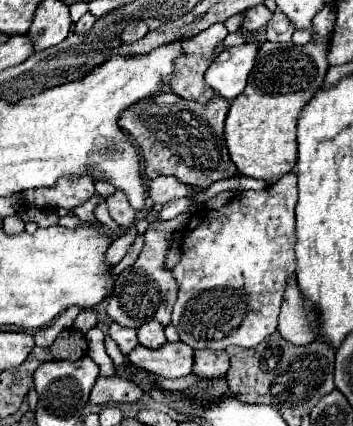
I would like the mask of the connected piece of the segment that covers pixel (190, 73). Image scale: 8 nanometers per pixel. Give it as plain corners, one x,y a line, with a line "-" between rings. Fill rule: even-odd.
214,24
212,28
200,32
200,34
192,36
192,38
188,38
188,40
184,40
184,42
182,42
182,56
176,58
176,70
174,70
170,76
164,78
164,84
166,84
176,96
180,96
180,98
184,98
184,100
208,104
208,102
216,96
216,92
204,82
204,74
206,74
208,66
212,64
214,52
216,52
218,44
226,38
226,34
228,34
228,30
226,30
224,24

